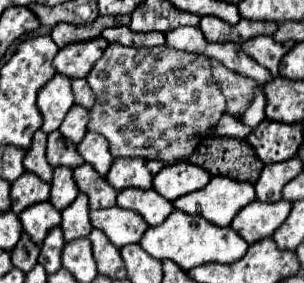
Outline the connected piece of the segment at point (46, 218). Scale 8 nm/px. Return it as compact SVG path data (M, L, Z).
M39 202L35 206L29 206L19 216L23 230L31 236L31 240L41 246L47 232L61 224L61 212L57 212L51 202Z

